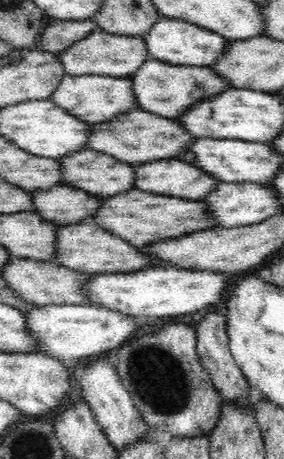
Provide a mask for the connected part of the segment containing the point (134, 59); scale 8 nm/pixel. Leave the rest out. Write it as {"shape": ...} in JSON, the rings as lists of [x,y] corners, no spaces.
{"shape":[[[96,26],[82,39],[72,42],[57,57],[68,75],[105,75],[115,78],[131,77],[148,58],[152,58],[140,36],[111,34],[100,26]]]}

